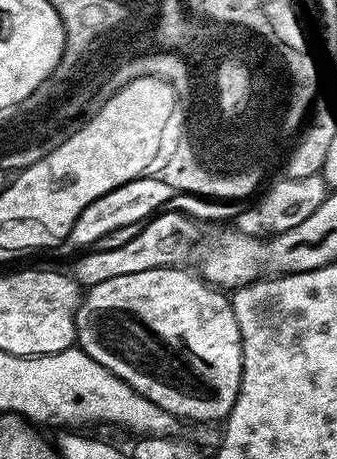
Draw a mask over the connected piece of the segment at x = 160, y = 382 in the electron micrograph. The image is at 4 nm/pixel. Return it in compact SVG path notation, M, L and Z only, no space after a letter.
M186 267L136 271L132 275L116 275L116 279L108 279L105 283L89 286L85 290L82 300L78 302L78 310L74 316L78 332L76 345L77 348L83 349L89 357L96 359L96 363L108 367L108 371L112 371L120 379L124 379L124 383L128 383L136 392L144 395L144 399L156 403L156 407L168 411L175 419L182 420L183 417L186 421L218 421L218 423L222 423L232 411L236 397L240 395L240 383L242 382L240 327L236 323L231 298L221 288L207 283L197 272L194 273L189 273Z

